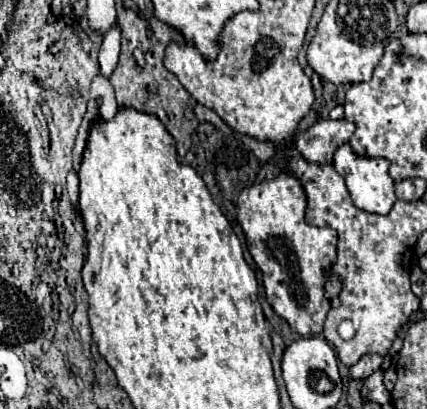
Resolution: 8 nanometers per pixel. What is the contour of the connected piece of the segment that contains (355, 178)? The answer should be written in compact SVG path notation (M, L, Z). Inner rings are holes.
M344 143L336 149L332 165L344 177L348 193L350 193L356 207L360 207L362 211L368 211L368 213L378 213L378 215L386 215L392 209L396 195L394 195L394 181L388 175L390 163L386 159L382 159L382 157L360 157L352 151L350 143Z

